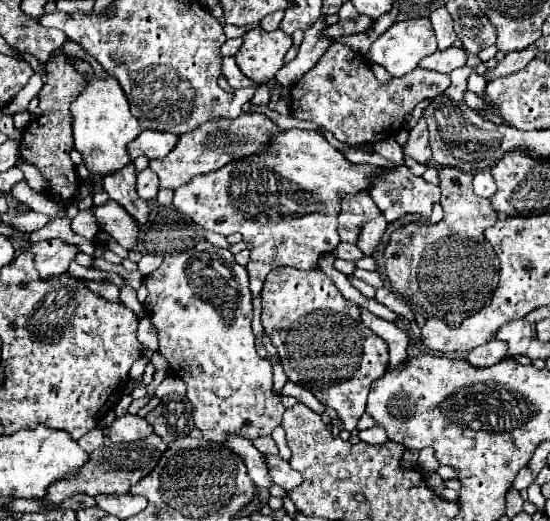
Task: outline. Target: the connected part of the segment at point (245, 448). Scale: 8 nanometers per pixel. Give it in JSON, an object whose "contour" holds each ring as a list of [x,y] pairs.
{"contour":[[[232,436],[226,444],[228,444],[228,448],[232,448],[244,460],[244,464],[248,468],[248,474],[254,480],[256,486],[260,486],[260,488],[270,488],[272,486],[272,478],[268,476],[268,468],[266,468],[266,458],[264,458],[264,454],[260,454],[252,446],[252,442],[242,440],[238,436]]]}

